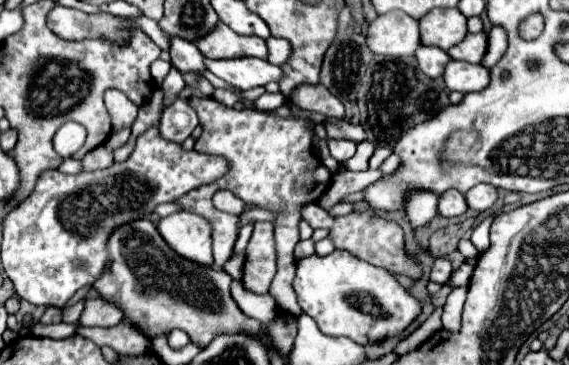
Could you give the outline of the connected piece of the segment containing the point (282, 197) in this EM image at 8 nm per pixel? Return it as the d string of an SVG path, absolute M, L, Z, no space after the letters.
M192 96L188 102L196 110L200 126L202 126L202 134L196 140L194 150L208 154L208 156L226 156L230 170L226 172L226 176L222 176L214 184L198 186L174 202L184 212L200 214L202 218L206 218L210 222L214 266L218 266L218 268L222 268L222 264L232 254L232 246L234 246L234 240L238 234L238 228L236 228L238 218L214 208L214 204L212 204L214 192L224 188L224 190L234 192L246 204L254 204L260 210L274 212L276 218L272 220L272 226L274 226L274 240L276 240L278 272L272 280L270 294L274 296L280 310L300 316L302 310L298 308L296 294L292 290L292 280L294 280L294 272L296 272L296 260L294 260L292 252L300 240L298 224L302 220L302 208L310 202L318 202L332 180L330 170L322 164L322 160L316 156L316 152L312 152L312 144L310 144L312 132L310 130L314 124L308 120L302 120L302 118L278 118L278 116L270 116L270 114L264 114L258 110L234 110L234 108L228 108L220 102L216 102L214 98Z

